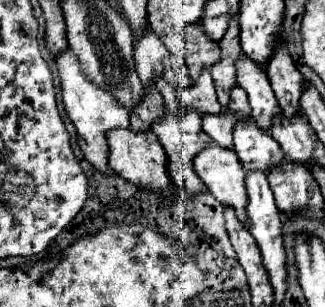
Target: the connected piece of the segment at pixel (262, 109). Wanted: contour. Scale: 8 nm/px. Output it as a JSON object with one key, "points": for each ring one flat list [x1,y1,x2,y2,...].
{"points":[[239,55,239,59,235,61,235,69,239,87,243,87,249,95,249,103,253,109,251,115,255,115,259,127,271,127,271,115,277,115,281,107,273,95,265,71,247,55]]}

